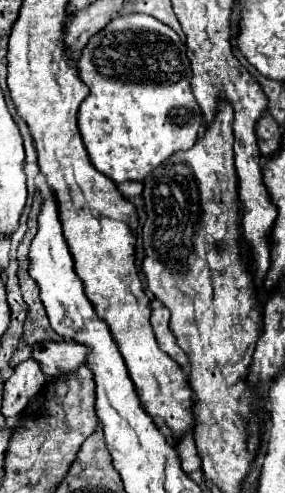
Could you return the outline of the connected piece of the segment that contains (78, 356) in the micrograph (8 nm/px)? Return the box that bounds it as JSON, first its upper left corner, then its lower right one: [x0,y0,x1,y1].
[32,340,90,378]

